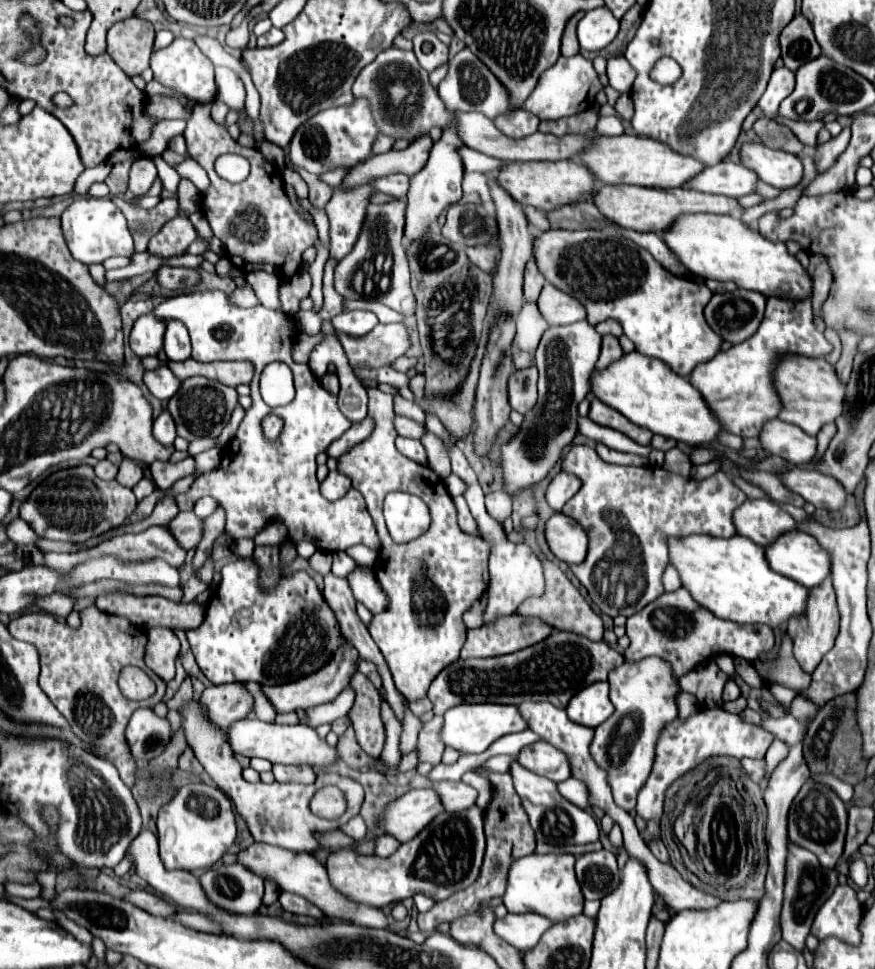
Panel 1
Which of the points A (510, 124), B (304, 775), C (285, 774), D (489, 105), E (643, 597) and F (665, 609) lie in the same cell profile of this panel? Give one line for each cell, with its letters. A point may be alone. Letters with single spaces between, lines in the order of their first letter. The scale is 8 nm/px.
A
B C
D
E
F

